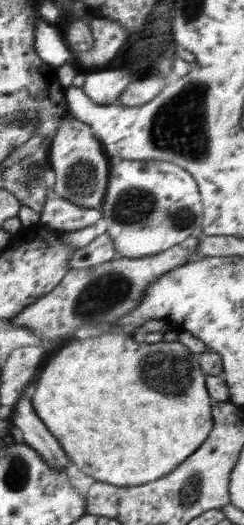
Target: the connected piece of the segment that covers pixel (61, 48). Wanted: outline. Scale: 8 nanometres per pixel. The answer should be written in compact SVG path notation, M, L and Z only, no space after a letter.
M44 20L36 23L36 55L56 67L69 63L72 57L58 27Z

